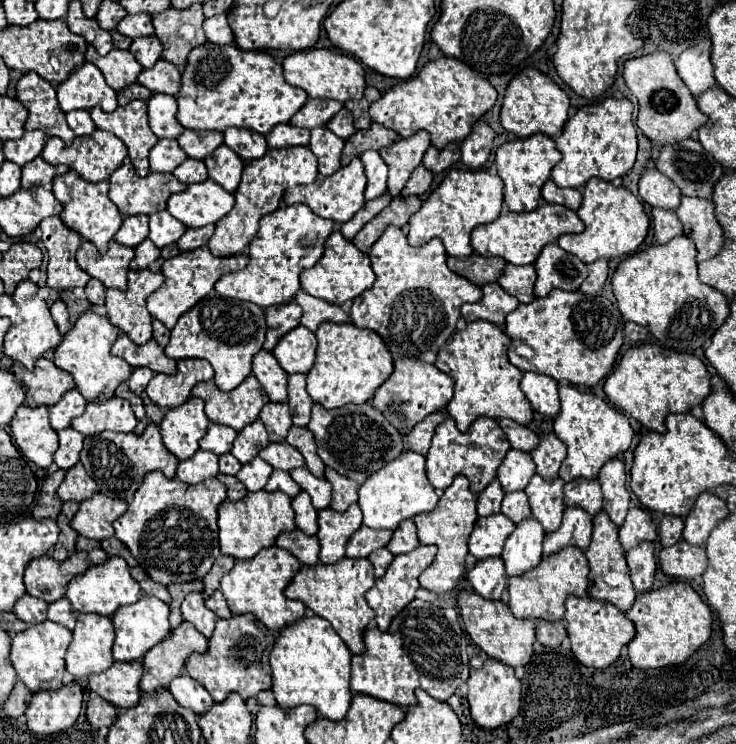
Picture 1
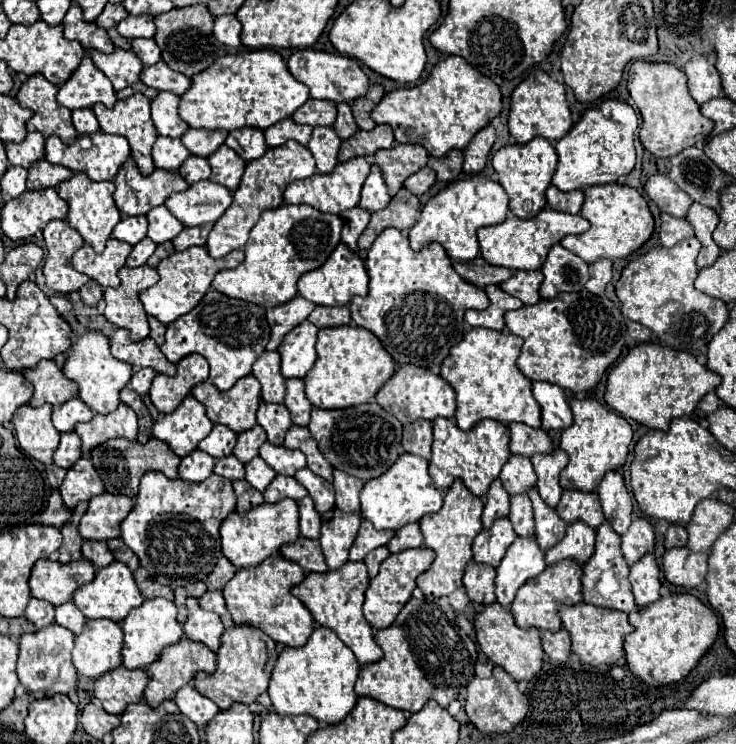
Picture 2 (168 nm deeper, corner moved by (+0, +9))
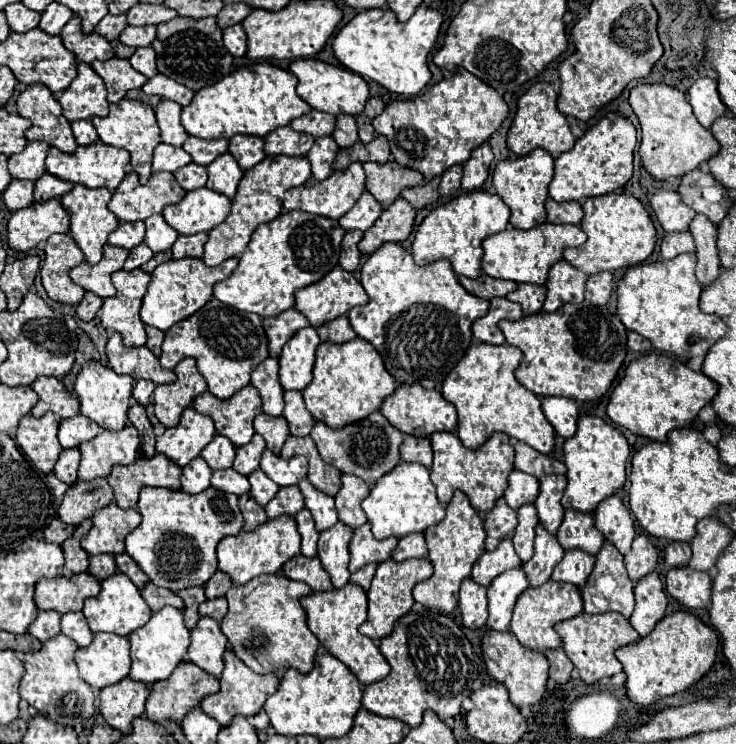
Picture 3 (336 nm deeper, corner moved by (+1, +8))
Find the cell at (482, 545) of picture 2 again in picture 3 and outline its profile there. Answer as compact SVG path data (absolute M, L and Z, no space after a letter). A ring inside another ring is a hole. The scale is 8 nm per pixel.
M502 539L498 545L498 551L486 551L472 569L472 579L478 585L488 587L492 583L494 577L498 577L500 573L508 571L508 569L518 569L522 565L522 561L518 559L512 541L510 539Z

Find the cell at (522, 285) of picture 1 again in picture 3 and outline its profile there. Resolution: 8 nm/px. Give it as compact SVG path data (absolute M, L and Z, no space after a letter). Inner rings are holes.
M518 285L516 291L506 295L510 301L520 303L524 315L534 315L542 311L544 299L546 299L546 287L534 287L534 285Z

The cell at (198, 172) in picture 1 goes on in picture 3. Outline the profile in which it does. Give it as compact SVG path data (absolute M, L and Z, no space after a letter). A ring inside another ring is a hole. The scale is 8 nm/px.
M188 163L186 167L174 171L174 177L176 181L180 183L180 187L184 187L186 191L194 191L194 189L200 189L206 185L206 167L202 165L196 165L196 163Z

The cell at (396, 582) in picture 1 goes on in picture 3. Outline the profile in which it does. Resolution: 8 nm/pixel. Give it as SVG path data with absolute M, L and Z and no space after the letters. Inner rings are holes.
M388 559L386 563L380 563L376 569L376 575L372 579L372 585L366 593L368 595L368 619L360 627L360 633L370 639L382 639L382 637L390 635L398 617L408 613L414 605L412 587L418 581L426 581L430 575L432 575L432 565L428 563L428 559L410 559L410 561L402 561L402 563Z

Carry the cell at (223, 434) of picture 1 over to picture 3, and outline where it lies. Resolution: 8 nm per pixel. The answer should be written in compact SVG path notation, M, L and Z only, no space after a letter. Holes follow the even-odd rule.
M216 435L206 447L204 451L200 453L200 457L208 463L210 469L228 469L232 467L232 461L234 461L234 455L236 455L236 447L222 435Z

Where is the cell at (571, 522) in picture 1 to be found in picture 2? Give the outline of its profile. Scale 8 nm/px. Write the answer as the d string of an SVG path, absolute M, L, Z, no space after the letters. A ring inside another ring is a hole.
M571 522L571 526L565 530L565 538L545 552L545 562L555 564L563 558L573 558L579 564L585 564L593 554L593 546L595 530L591 530L591 526L585 526L585 522Z

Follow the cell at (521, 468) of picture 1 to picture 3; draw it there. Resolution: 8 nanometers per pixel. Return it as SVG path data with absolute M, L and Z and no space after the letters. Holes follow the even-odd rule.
M514 469L508 477L508 489L504 493L504 499L512 509L518 509L526 503L534 503L538 497L538 491L540 491L538 479Z

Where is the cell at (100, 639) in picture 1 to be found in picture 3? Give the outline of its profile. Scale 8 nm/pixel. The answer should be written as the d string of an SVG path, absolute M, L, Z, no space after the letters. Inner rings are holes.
M96 633L88 647L76 651L76 665L90 687L114 685L130 673L130 643L120 635Z

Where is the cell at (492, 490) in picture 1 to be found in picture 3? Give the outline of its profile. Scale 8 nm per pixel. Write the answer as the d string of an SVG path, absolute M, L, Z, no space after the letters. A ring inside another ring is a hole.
M500 499L494 509L490 513L486 513L486 519L484 519L484 529L486 529L486 549L488 551L494 551L500 543L500 539L504 537L512 537L514 535L514 529L516 529L516 511L506 507L506 501Z

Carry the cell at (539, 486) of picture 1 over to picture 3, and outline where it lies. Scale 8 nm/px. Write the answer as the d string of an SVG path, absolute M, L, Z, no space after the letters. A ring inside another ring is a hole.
M538 525L534 557L524 565L526 579L528 579L530 587L544 585L550 579L552 569L562 561L562 555L564 555L564 549L560 547L558 539L554 535L550 535L542 525Z

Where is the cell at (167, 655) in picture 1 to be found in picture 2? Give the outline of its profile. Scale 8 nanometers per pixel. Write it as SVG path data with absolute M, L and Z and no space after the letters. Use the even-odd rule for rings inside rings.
M187 636L181 638L179 642L175 642L175 646L169 646L163 652L163 658L159 658L159 662L153 662L147 668L147 676L149 676L149 684L145 688L145 700L149 706L159 706L163 700L167 698L175 698L175 692L185 686L195 672L215 672L215 654L211 650L207 650L207 646L203 646L201 642L191 642Z

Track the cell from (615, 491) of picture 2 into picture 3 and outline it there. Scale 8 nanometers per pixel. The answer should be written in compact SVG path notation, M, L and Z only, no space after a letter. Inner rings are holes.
M612 495L598 505L594 513L594 525L604 535L604 539L612 543L622 555L630 551L632 539L636 537L634 521L630 519L628 509L618 495Z

